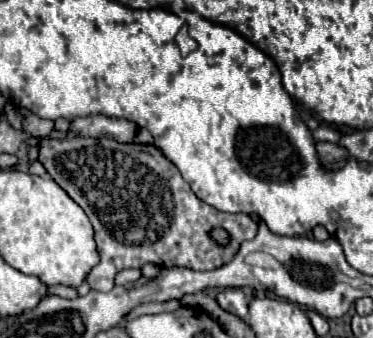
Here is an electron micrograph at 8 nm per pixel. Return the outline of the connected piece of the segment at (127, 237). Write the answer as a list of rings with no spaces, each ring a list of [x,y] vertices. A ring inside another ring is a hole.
[[[43,138],[39,150],[39,162],[47,168],[51,178],[85,210],[93,228],[95,244],[99,252],[99,264],[87,274],[87,284],[97,292],[109,292],[113,288],[113,278],[123,268],[141,268],[151,262],[161,268],[185,266],[191,270],[215,270],[233,260],[239,252],[239,246],[245,240],[251,240],[257,232],[257,222],[249,214],[225,214],[213,206],[199,200],[189,184],[183,180],[181,172],[171,164],[163,152],[147,144],[119,144],[115,140],[95,140],[95,138],[73,138],[73,140],[53,140]],[[75,164],[75,172],[67,166]],[[211,228],[225,228],[231,234],[227,246],[217,246],[209,238]]]

